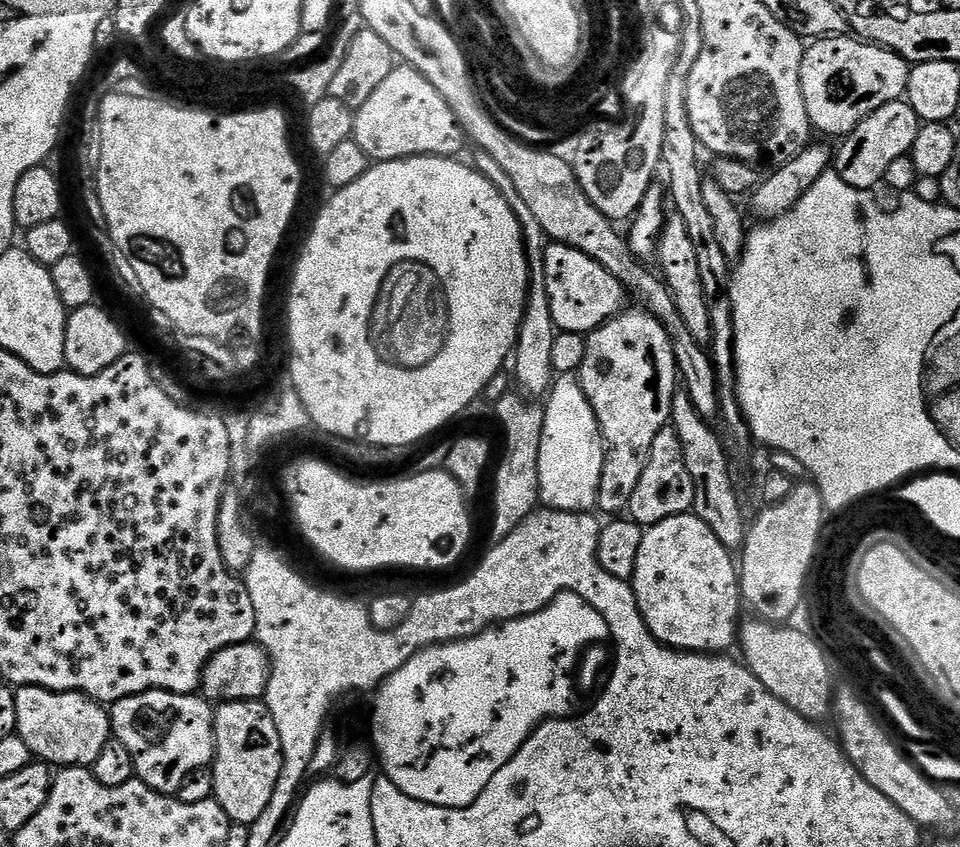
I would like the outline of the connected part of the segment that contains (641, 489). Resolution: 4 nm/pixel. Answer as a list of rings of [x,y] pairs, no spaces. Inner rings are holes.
[[[666,426],[658,430],[654,446],[650,446],[650,458],[646,470],[642,470],[642,479],[630,498],[627,515],[641,526],[651,526],[671,516],[683,516],[693,511],[694,478],[686,470],[686,457],[682,455],[682,442],[675,428]]]

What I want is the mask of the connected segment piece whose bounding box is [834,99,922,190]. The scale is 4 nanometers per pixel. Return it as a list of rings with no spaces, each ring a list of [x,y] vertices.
[[[907,99],[895,100],[886,106],[882,106],[878,110],[874,110],[874,114],[870,114],[856,127],[853,132],[843,137],[841,148],[837,147],[834,152],[834,171],[842,178],[842,182],[846,182],[846,186],[854,186],[855,188],[875,189],[884,179],[886,169],[890,167],[897,158],[909,155],[914,146],[914,138],[918,138],[918,130],[920,129],[921,120],[918,114],[914,114],[914,110],[907,102]]]

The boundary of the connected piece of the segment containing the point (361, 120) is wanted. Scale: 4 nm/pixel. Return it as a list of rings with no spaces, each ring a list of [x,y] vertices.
[[[407,66],[393,68],[378,90],[374,90],[366,106],[355,109],[352,136],[372,162],[405,160],[411,156],[456,158],[466,145],[465,134],[456,121],[454,110],[446,106],[446,98],[442,98],[418,70]]]

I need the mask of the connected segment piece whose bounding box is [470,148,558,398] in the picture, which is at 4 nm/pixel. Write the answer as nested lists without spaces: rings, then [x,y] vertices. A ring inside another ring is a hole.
[[[476,148],[473,153],[473,156],[470,157],[472,167],[481,172],[500,191],[502,198],[506,198],[506,202],[510,202],[510,210],[514,210],[514,214],[522,226],[524,249],[528,251],[528,297],[526,298],[524,317],[520,323],[520,333],[516,339],[514,349],[514,364],[516,360],[514,380],[517,385],[520,383],[519,391],[521,393],[532,398],[540,398],[551,389],[554,379],[554,365],[551,358],[553,357],[554,340],[558,333],[554,318],[550,314],[550,298],[546,295],[544,250],[548,247],[550,241],[548,235],[542,230],[542,226],[538,226],[538,218],[534,218],[534,214],[525,212],[523,204],[517,200],[514,182],[507,176],[506,170],[502,170],[502,166],[494,158],[490,158],[490,154],[486,154],[486,150]]]

